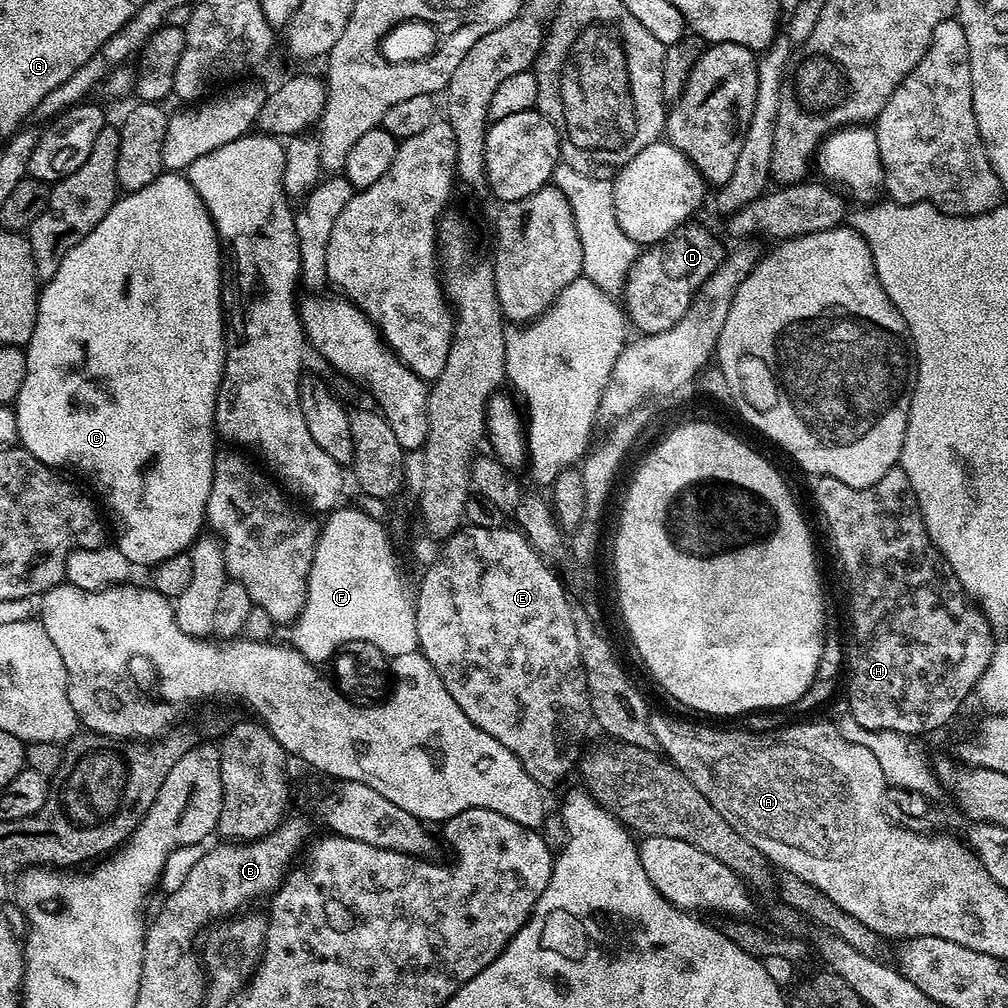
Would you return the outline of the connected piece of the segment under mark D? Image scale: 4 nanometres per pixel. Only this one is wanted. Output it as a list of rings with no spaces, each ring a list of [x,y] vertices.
[[[689,222],[679,230],[672,233],[667,240],[660,241],[659,244],[649,244],[637,256],[632,268],[628,271],[628,280],[624,283],[624,291],[622,293],[622,307],[627,317],[627,321],[638,330],[637,333],[643,335],[654,335],[662,333],[683,318],[692,297],[699,290],[704,282],[723,262],[726,255],[719,242],[711,236],[704,228],[699,228],[696,222]]]

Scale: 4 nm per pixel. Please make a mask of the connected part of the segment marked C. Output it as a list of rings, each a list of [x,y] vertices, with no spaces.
[[[164,170],[161,171],[158,178],[154,178],[154,182],[150,182],[150,186],[142,186],[142,190],[121,195],[106,214],[106,218],[102,218],[102,222],[98,222],[98,226],[94,226],[94,230],[90,230],[90,234],[86,234],[86,238],[82,238],[82,242],[78,242],[78,246],[74,246],[66,254],[66,258],[62,258],[62,266],[58,266],[58,274],[54,274],[54,278],[47,281],[39,289],[36,301],[34,334],[29,338],[26,345],[26,378],[22,381],[22,390],[18,394],[14,405],[16,425],[18,426],[18,440],[22,447],[30,454],[34,454],[34,458],[38,458],[43,464],[50,464],[57,470],[63,469],[62,466],[65,464],[68,468],[77,468],[78,471],[85,472],[100,487],[100,492],[108,499],[108,504],[112,507],[113,514],[120,519],[121,528],[118,546],[122,550],[122,554],[126,554],[129,565],[145,564],[145,566],[151,566],[162,562],[166,558],[174,558],[174,554],[179,552],[188,552],[198,539],[200,526],[202,528],[205,525],[210,486],[214,478],[214,458],[218,451],[218,445],[216,445],[216,440],[218,441],[216,396],[220,393],[220,380],[223,377],[224,309],[222,307],[222,245],[220,237],[216,234],[216,227],[212,221],[211,214],[206,210],[202,198],[198,198],[198,194],[194,190],[194,186],[188,181],[187,175],[181,174],[179,171]]]

